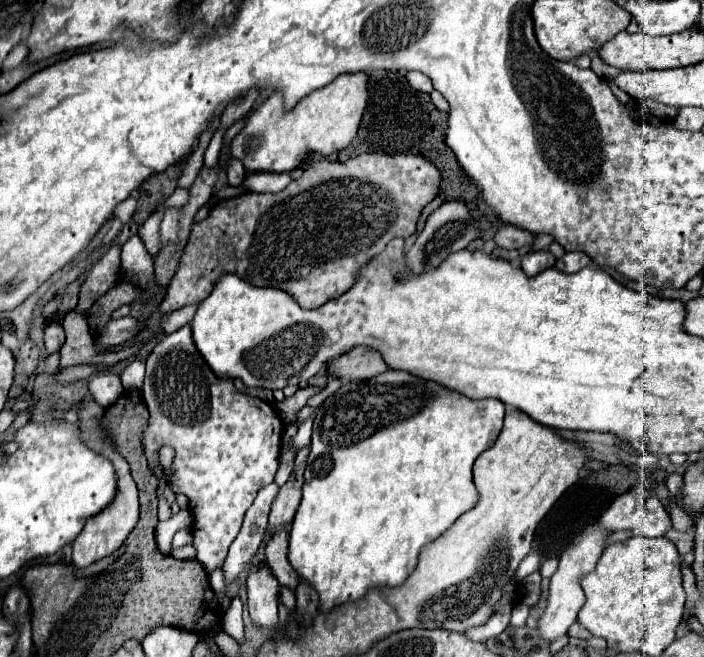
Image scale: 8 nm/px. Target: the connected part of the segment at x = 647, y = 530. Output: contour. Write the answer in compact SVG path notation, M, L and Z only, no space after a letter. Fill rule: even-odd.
M650 496L646 508L648 508L648 516L644 520L642 532L638 532L638 534L644 534L644 536L664 536L672 528L670 514L666 512L664 504L658 500L658 496Z

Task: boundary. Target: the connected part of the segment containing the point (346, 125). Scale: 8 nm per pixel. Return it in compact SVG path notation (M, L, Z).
M366 72L338 76L328 86L324 86L320 90L314 90L308 96L304 96L296 104L296 108L292 108L290 112L284 108L282 92L272 92L252 112L252 116L248 118L242 132L232 140L232 146L230 146L232 156L240 158L248 172L290 172L290 170L300 166L300 160L308 152L322 152L322 156L328 156L332 152L338 152L338 150L346 148L358 132L358 126L362 122L362 114L366 110L366 104L368 104L368 74Z

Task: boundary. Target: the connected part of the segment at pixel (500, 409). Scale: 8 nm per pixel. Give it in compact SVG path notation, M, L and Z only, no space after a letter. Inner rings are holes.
M386 370L370 380L342 384L332 396L328 396L322 402L322 406L314 414L312 452L306 462L302 502L298 506L298 512L290 528L290 562L296 568L298 576L308 580L318 590L322 610L330 610L342 602L358 600L366 594L370 586L402 584L408 578L408 574L412 574L412 568L416 568L420 548L436 540L442 532L446 532L458 520L458 516L462 516L464 512L476 506L478 490L472 482L472 464L484 450L488 450L496 442L502 430L502 418L504 418L504 404L500 400L494 400L494 398L468 400L466 396L446 390L436 382L420 380L416 376L410 376L408 372L396 372L396 370Z

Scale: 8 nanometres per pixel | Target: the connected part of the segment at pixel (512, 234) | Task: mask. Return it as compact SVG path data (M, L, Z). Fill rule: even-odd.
M504 226L496 232L494 236L494 242L502 248L526 248L526 246L532 246L534 242L534 234L528 232L528 230L522 230L522 228L516 228L516 226Z

